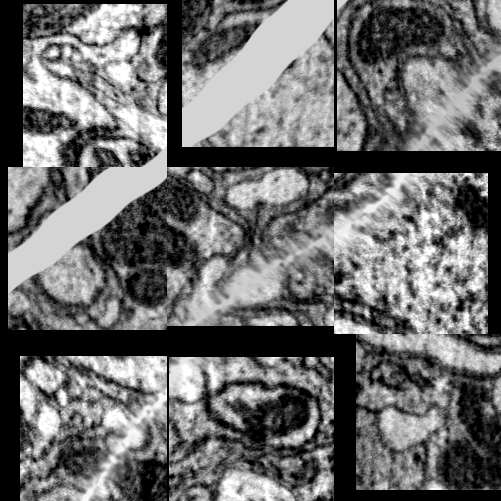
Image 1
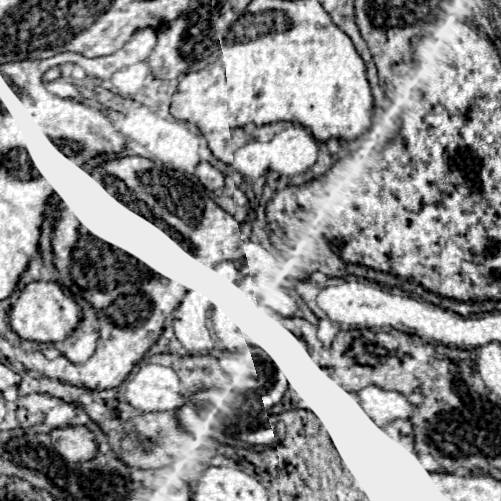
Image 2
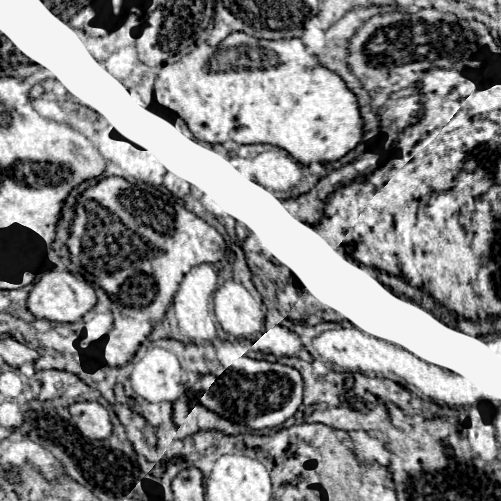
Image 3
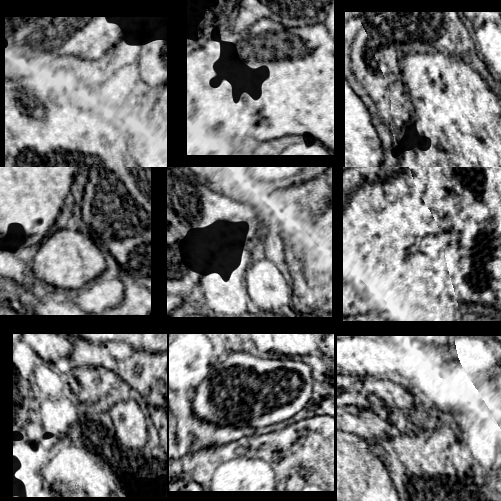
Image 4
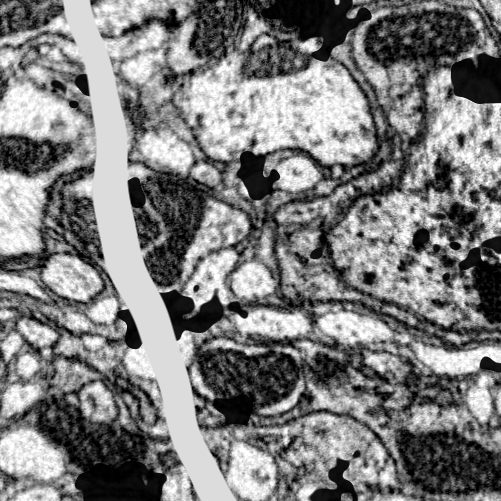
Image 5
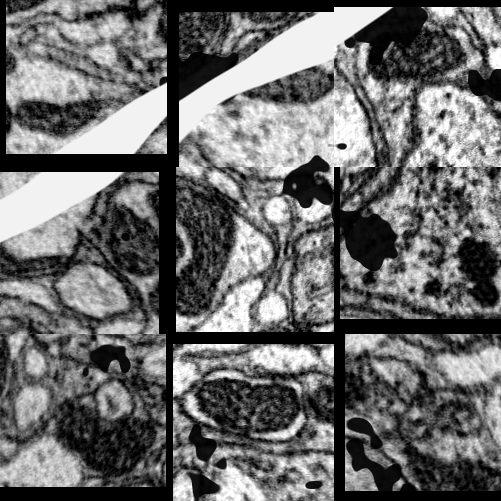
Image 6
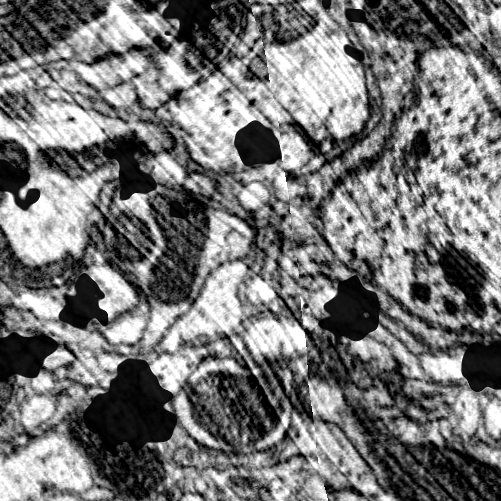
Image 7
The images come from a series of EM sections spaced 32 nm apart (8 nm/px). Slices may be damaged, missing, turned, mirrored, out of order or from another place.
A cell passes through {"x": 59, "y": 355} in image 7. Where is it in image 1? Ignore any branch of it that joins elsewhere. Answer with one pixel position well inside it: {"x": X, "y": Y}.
{"x": 46, "y": 378}

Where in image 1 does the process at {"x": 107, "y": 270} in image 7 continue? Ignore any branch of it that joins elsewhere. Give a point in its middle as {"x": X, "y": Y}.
{"x": 71, "y": 274}

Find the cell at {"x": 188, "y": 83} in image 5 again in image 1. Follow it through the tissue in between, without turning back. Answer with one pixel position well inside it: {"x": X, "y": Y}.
{"x": 280, "y": 97}

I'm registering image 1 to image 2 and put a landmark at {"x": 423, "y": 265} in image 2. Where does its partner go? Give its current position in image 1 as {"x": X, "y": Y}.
{"x": 418, "y": 310}

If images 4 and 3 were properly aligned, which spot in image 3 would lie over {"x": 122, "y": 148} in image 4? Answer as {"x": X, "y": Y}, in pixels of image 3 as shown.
{"x": 94, "y": 151}

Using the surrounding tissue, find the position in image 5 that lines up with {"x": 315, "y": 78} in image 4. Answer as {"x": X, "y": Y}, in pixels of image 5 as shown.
{"x": 304, "y": 89}

